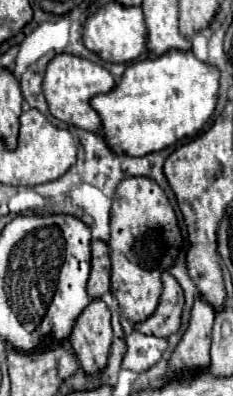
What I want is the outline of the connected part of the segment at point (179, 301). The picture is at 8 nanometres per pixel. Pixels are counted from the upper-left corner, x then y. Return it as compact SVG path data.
M163 271L161 281L163 281L163 293L157 311L147 321L137 323L135 329L145 335L169 337L181 329L181 313L183 313L185 297L177 279L167 271Z

